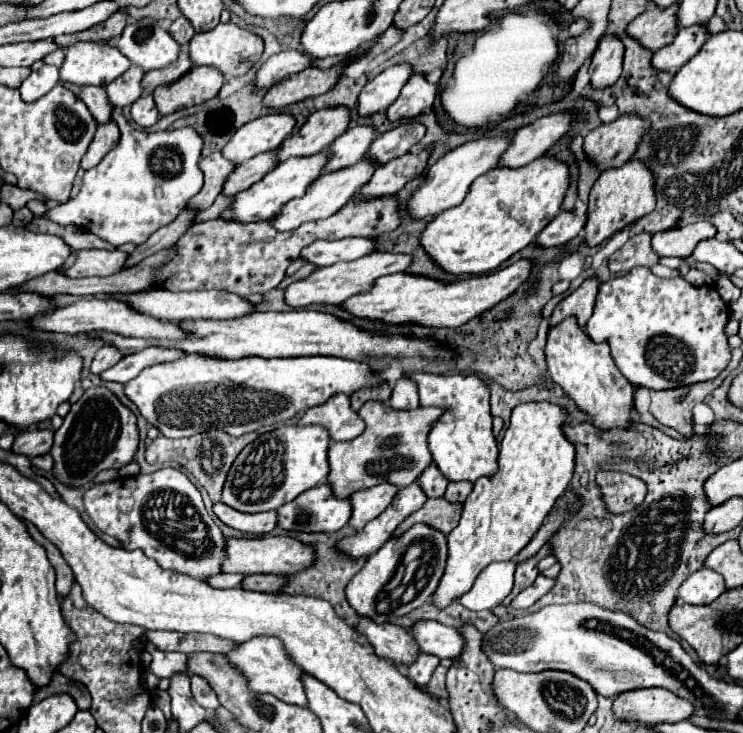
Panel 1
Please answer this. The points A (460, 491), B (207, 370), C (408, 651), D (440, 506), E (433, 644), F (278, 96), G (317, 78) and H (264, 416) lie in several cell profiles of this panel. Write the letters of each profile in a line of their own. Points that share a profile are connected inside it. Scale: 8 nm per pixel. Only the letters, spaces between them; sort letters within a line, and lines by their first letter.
A
B H
C
D
E
F G

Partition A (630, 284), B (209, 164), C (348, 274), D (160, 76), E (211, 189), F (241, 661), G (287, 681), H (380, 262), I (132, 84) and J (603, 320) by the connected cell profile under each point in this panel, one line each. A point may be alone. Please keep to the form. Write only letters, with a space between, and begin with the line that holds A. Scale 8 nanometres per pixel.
A J
B E
C H
D
F G
I

